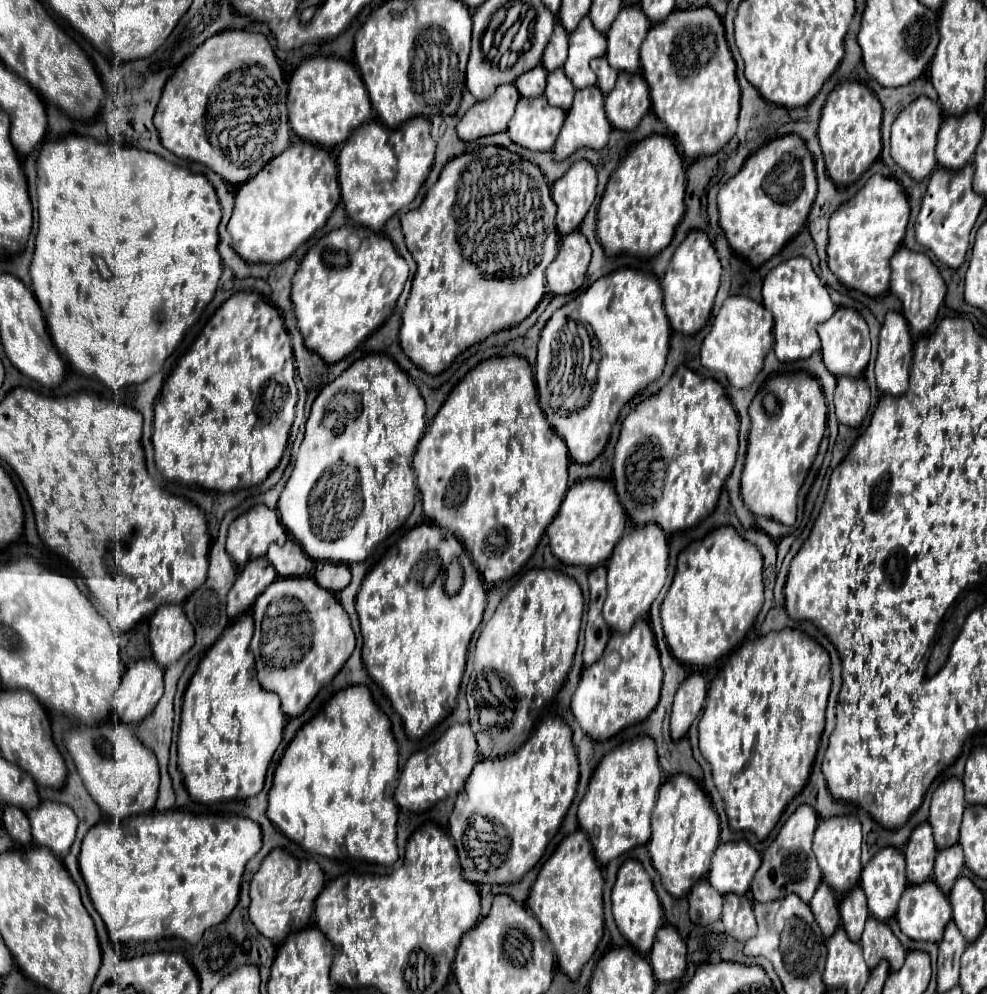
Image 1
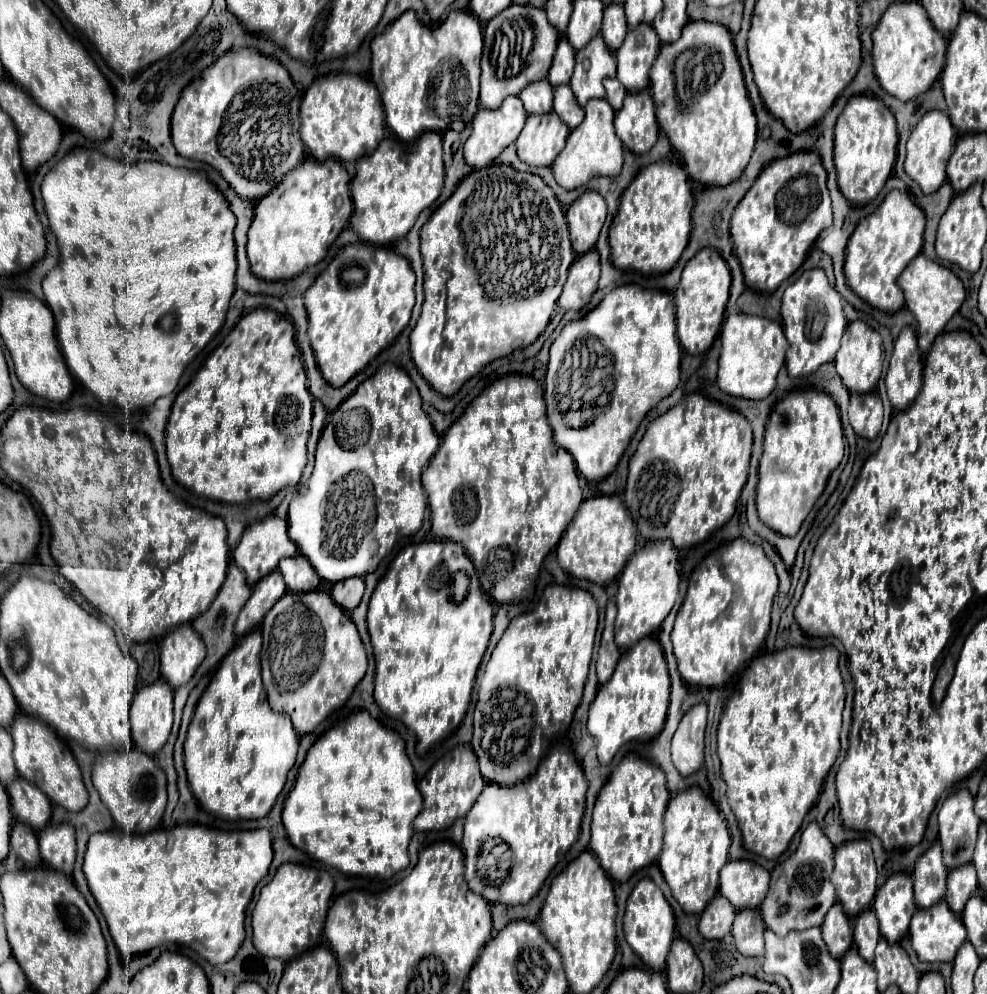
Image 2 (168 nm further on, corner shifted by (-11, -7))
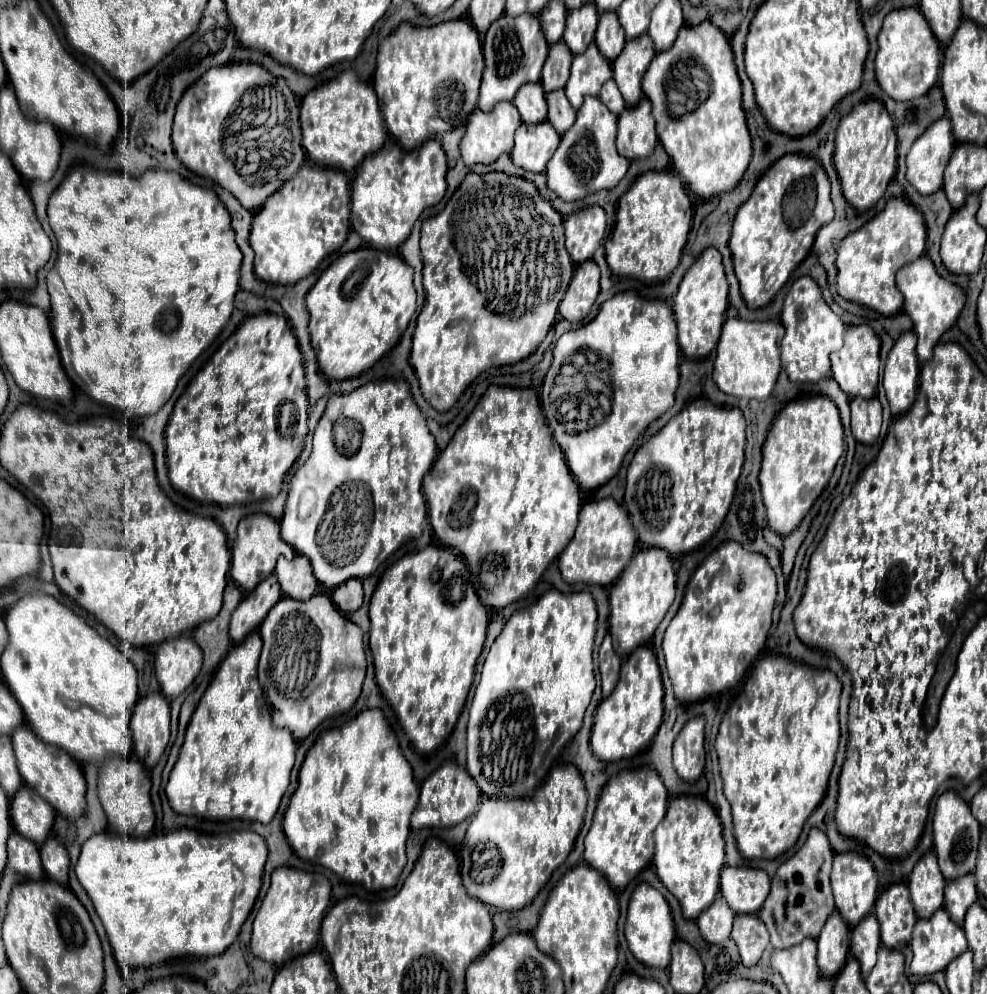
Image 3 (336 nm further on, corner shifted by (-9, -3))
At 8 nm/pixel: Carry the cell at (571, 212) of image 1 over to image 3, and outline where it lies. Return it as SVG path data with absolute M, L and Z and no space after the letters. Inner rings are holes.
M599 206L579 210L565 220L567 252L571 254L571 260L575 264L581 264L593 258L595 250L603 242L605 228L607 228L605 212Z

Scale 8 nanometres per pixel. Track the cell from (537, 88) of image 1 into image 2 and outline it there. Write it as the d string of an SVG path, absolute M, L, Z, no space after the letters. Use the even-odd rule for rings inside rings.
M547 78L539 80L523 88L519 98L523 100L527 114L547 114L551 112L551 104L553 104L553 86L549 84Z

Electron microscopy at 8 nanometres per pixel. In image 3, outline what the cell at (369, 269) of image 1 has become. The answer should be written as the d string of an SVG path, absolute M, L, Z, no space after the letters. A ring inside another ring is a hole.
M359 248L335 260L317 280L317 284L307 294L309 308L309 332L311 344L317 354L317 366L329 380L347 380L373 368L375 362L389 352L407 330L415 314L415 288L413 288L413 268L397 254L377 252L373 248Z

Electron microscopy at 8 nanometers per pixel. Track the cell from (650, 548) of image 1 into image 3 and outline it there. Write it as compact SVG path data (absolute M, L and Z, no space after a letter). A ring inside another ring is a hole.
M643 548L633 556L629 568L625 568L617 584L611 588L609 634L613 638L613 650L619 656L629 656L633 648L643 646L653 638L655 628L675 600L675 582L673 562L667 552L661 552L661 548Z

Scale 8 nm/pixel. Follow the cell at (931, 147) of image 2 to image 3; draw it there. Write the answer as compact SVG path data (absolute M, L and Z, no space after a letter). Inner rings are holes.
M947 118L931 124L917 138L917 142L913 142L907 154L907 180L921 196L935 194L943 188L943 172L951 158L953 146L955 140Z

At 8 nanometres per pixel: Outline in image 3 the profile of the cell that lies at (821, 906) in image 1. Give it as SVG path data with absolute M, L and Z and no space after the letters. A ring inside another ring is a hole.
M837 912L829 916L821 936L817 938L817 966L821 978L835 978L845 966L849 952L849 926Z

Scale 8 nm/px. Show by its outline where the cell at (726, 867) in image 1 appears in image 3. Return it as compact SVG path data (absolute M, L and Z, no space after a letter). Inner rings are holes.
M727 866L721 872L721 894L735 914L757 914L769 894L765 870Z

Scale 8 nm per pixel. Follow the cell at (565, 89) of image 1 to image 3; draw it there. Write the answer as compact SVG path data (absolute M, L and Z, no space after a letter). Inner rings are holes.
M563 90L547 94L547 106L549 106L549 118L547 120L559 134L563 134L567 128L573 126L575 110L569 104L569 100L567 100Z

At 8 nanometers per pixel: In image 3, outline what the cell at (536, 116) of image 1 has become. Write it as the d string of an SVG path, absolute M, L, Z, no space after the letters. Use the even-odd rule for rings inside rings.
M549 122L521 124L515 132L515 148L511 160L529 172L545 172L547 162L559 146L559 134Z

